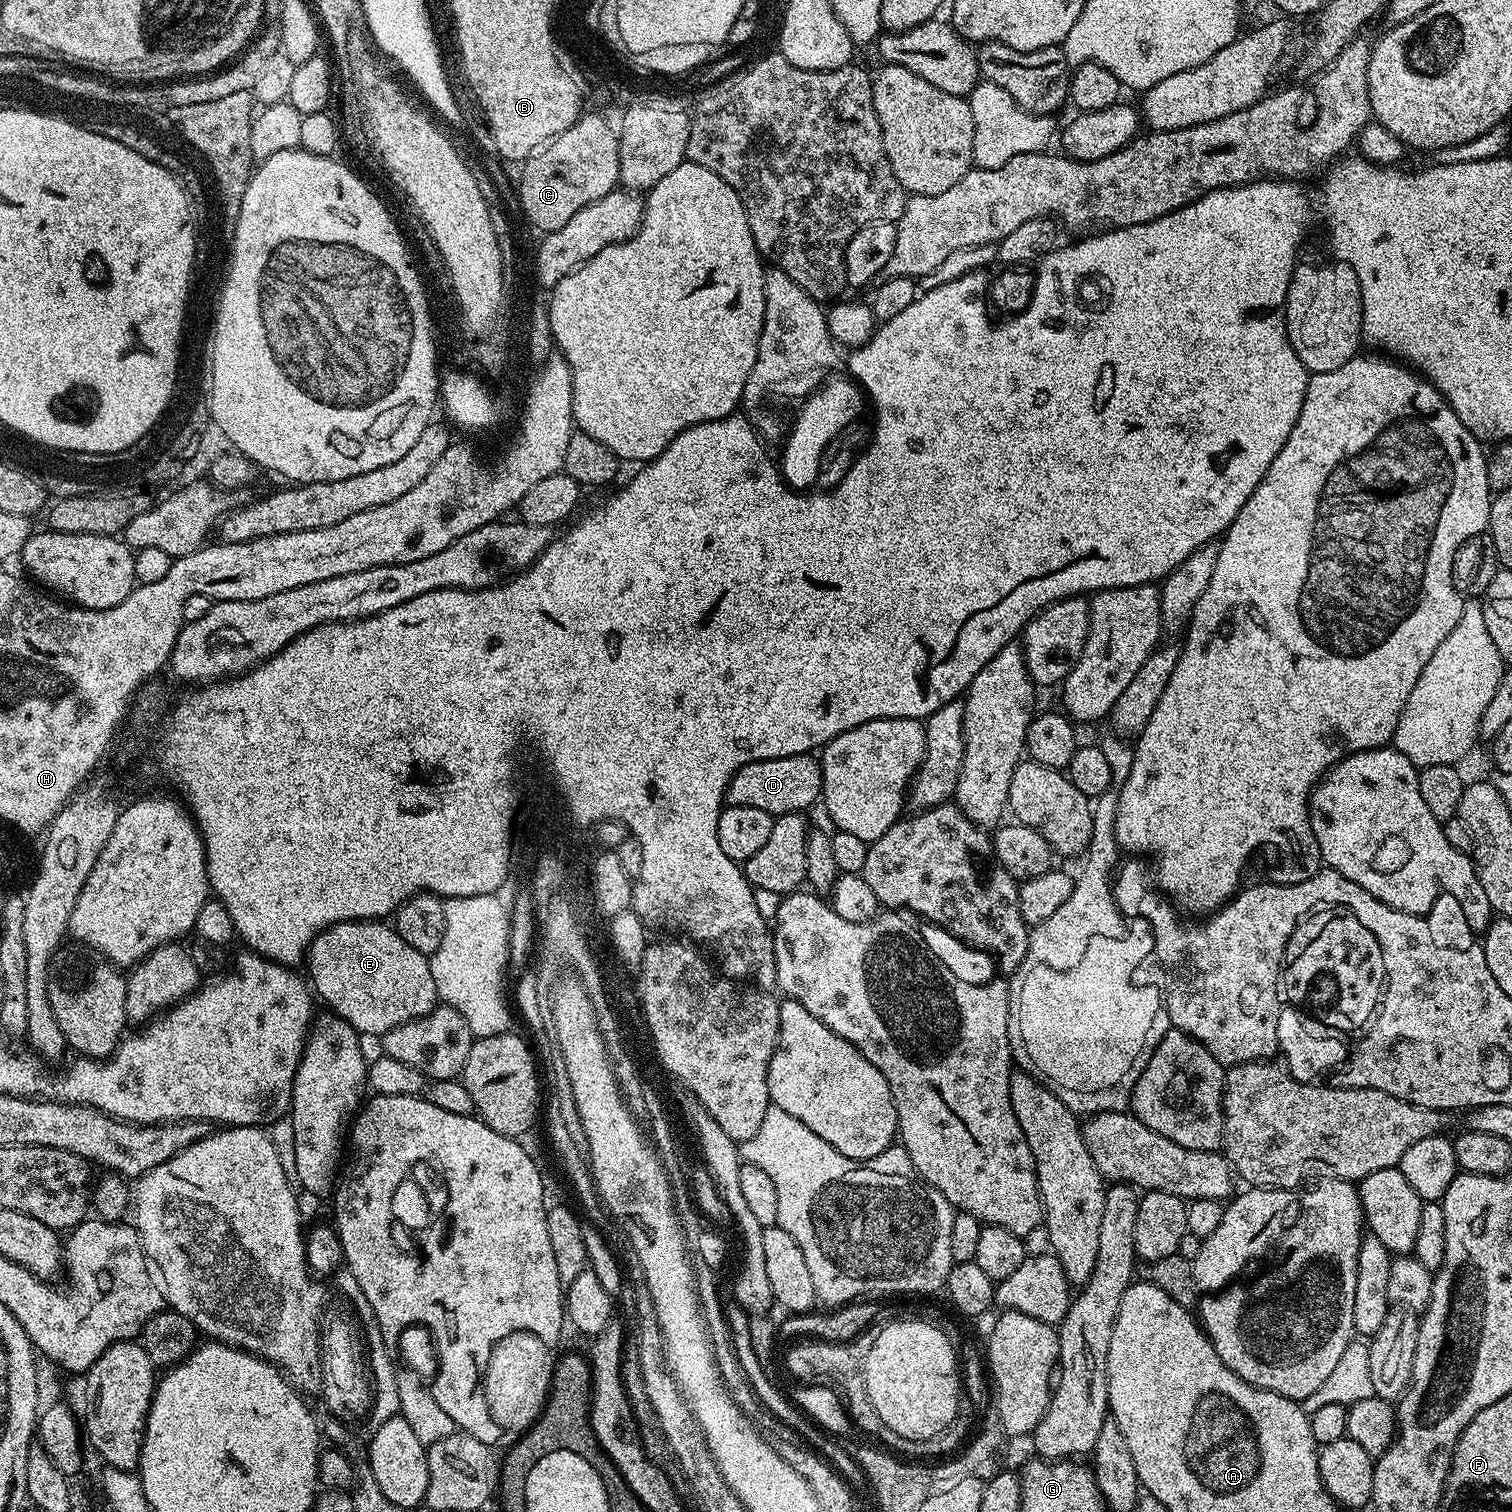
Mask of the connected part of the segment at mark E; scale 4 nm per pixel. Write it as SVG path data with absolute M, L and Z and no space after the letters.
M351 920L330 925L312 939L312 945L306 953L307 964L306 976L310 981L311 991L319 999L321 996L332 1007L329 1009L335 1015L343 1018L351 1028L365 1037L368 1035L379 1038L385 1032L426 1015L438 1004L429 957L414 950L414 946L410 946L406 938L399 936L395 927L388 922Z

